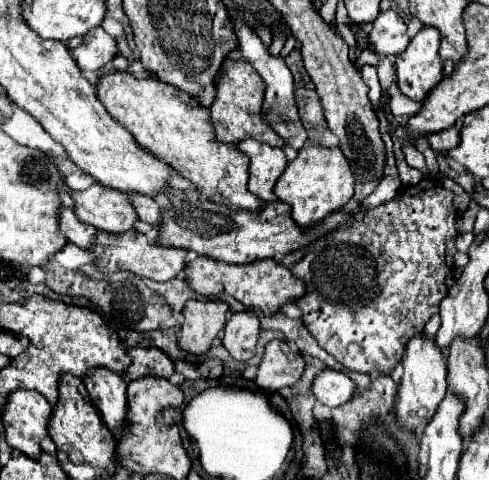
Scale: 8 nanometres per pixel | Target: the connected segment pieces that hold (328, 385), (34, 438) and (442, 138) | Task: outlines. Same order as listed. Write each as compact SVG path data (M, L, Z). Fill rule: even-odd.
M325 368L323 372L319 372L315 376L311 392L325 406L337 408L337 406L345 404L347 400L351 400L351 396L355 394L355 382L351 378L347 378L343 372Z
M23 388L11 392L1 412L7 444L29 458L39 458L43 452L39 442L47 436L51 412L53 406L39 392Z
M447 128L443 132L435 132L435 134L429 134L427 140L431 142L431 148L435 152L445 152L445 150L451 150L453 146L459 144L459 130L455 128Z

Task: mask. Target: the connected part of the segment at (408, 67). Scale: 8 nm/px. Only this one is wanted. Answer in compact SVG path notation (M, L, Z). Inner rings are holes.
M423 28L409 46L397 54L395 60L399 90L421 102L433 86L443 78L443 62L439 56L439 32L435 28Z

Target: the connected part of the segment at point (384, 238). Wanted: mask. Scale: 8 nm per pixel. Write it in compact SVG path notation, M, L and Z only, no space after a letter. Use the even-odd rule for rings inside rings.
M423 178L419 184L411 184L401 188L399 196L373 208L367 210L361 218L357 218L355 222L351 222L349 226L343 226L339 230L335 230L333 234L329 234L323 240L315 242L315 250L309 250L293 268L293 276L305 282L305 296L301 296L295 306L303 312L303 324L305 328L311 332L311 336L317 340L317 344L327 350L335 360L339 360L345 368L355 370L355 372L365 372L371 374L371 370L379 370L379 372L389 372L395 368L395 364L401 360L403 352L405 352L405 344L411 336L415 336L419 330L423 330L423 326L427 324L427 320L439 312L439 304L447 294L447 286L445 286L445 278L453 268L453 254L457 252L455 248L455 238L457 238L457 230L455 230L455 218L457 218L457 210L453 208L453 192L443 188L443 184L439 180L429 180Z

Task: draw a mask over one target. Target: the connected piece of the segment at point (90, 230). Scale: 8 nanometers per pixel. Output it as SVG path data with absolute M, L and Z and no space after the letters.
M61 206L57 218L59 218L59 230L65 234L65 238L69 242L77 244L79 248L89 248L93 244L97 230L93 226L89 226L89 224L79 222L71 208Z

